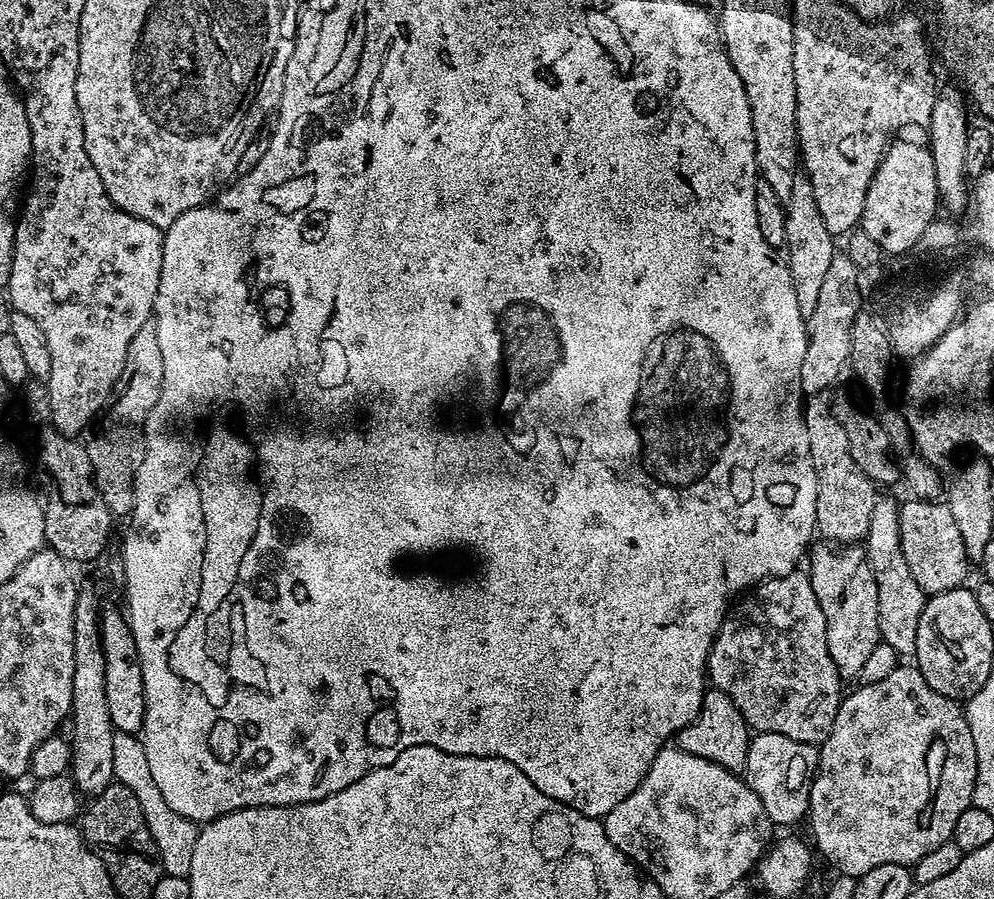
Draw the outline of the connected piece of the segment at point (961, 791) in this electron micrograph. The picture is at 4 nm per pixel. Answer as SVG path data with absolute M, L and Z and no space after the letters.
M898 666L886 676L882 682L873 684L861 683L857 692L852 692L840 701L840 709L836 715L836 721L832 727L832 733L819 745L820 767L816 772L816 780L812 784L810 796L810 821L812 820L812 836L815 847L833 864L835 870L841 876L859 877L862 874L870 874L874 866L886 866L887 864L903 864L914 866L926 854L932 850L938 850L947 840L952 839L954 825L958 823L958 817L962 810L972 807L972 795L976 785L976 755L974 754L974 738L970 738L970 726L964 717L964 709L957 701L938 694L938 690L931 688L922 678L920 669L915 666Z

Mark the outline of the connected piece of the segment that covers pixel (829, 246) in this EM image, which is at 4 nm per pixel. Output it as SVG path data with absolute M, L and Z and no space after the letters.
M798 178L792 184L792 198L787 201L786 211L786 263L794 282L794 294L798 294L798 306L804 313L810 314L818 306L822 282L826 274L830 274L832 260L838 254L837 241L830 230L826 230L826 221L818 210L818 202L814 202L814 190L808 179Z

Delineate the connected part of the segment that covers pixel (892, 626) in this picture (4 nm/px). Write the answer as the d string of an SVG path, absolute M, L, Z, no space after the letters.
M881 495L874 506L866 537L866 559L878 586L880 639L889 644L899 657L915 657L918 642L918 618L922 618L926 593L918 586L912 567L904 553L902 508L892 496Z

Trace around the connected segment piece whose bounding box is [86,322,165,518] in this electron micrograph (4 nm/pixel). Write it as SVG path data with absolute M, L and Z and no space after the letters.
M146 323L134 336L134 342L130 342L130 350L126 350L124 369L103 417L104 429L86 444L92 463L92 477L102 494L102 502L106 502L108 510L116 518L132 515L136 501L136 475L146 450L144 423L148 421L150 410L154 410L160 400L164 386L164 367L159 332L155 323Z

